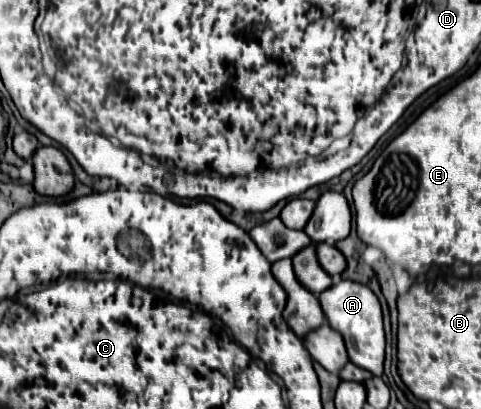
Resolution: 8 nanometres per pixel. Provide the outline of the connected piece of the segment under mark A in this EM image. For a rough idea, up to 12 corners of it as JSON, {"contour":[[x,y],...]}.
{"contour":[[341,280],[319,296],[349,360],[383,374],[385,332],[377,296]]}

